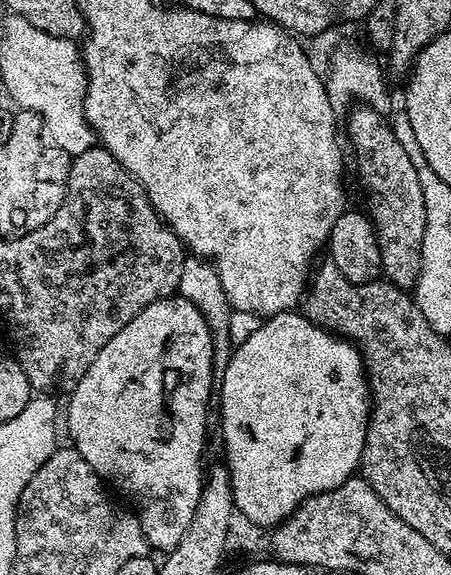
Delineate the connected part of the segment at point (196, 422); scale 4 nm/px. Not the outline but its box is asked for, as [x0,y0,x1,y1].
[68,295,213,551]

